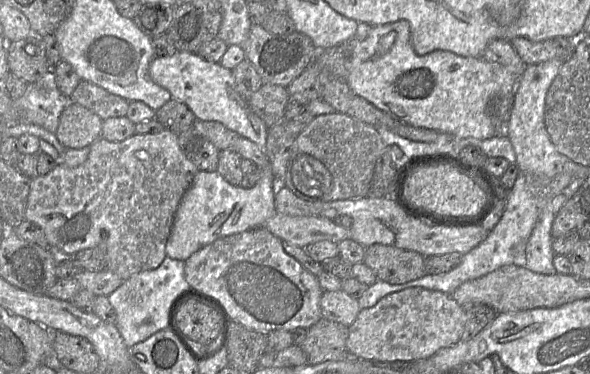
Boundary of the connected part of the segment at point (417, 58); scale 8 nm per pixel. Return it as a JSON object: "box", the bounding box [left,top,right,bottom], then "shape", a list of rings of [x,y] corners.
{"box":[346,19,519,140],"shape":[[[404,19],[373,26],[368,35],[353,48],[346,77],[347,85],[356,95],[400,123],[480,140],[493,138],[500,133],[487,114],[488,103],[494,96],[515,95],[518,80],[519,74],[514,69],[488,62],[481,57],[466,57],[441,49],[418,55],[411,43],[410,24]]]}

